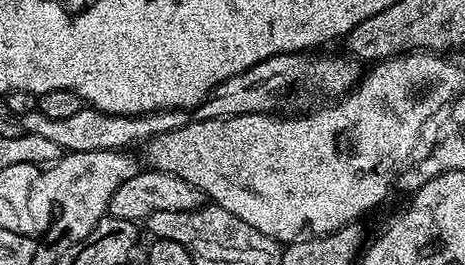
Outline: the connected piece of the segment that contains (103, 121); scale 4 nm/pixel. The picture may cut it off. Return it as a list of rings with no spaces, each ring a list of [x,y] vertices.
[[[86,105],[71,117],[52,119],[42,117],[38,110],[26,113],[18,119],[25,135],[42,137],[50,141],[50,145],[58,145],[61,152],[70,151],[122,151],[132,146],[142,145],[149,139],[168,133],[170,129],[182,129],[190,121],[187,110],[183,111],[151,111],[145,115],[107,115],[105,111],[96,111]]]

